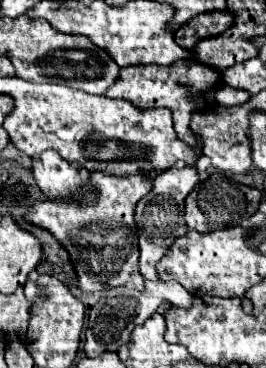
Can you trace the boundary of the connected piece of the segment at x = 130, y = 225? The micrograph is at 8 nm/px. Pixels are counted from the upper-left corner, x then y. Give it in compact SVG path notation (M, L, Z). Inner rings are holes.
M92 174L92 186L100 192L100 198L98 198L96 204L84 208L84 206L74 206L72 202L64 202L64 204L62 204L60 200L38 200L38 202L28 210L26 220L32 222L32 224L36 224L36 226L42 226L42 228L50 230L50 232L64 244L64 248L68 250L70 260L72 260L72 264L74 264L74 268L76 268L76 272L78 272L78 288L82 288L84 292L98 292L100 288L106 288L106 286L134 286L134 288L138 288L140 292L144 292L144 290L146 290L146 288L144 288L144 278L142 278L140 272L138 272L138 242L136 242L136 226L134 226L132 214L134 214L136 202L148 192L148 188L152 186L152 182L150 182L148 178L108 178L108 176L104 176L104 174Z

